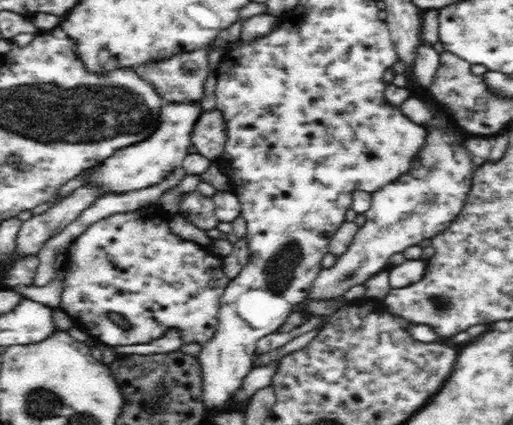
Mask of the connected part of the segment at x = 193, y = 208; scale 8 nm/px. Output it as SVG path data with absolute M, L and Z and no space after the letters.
M196 190L183 195L177 214L189 220L195 227L205 231L215 229L220 223L215 215L213 199L203 196Z

